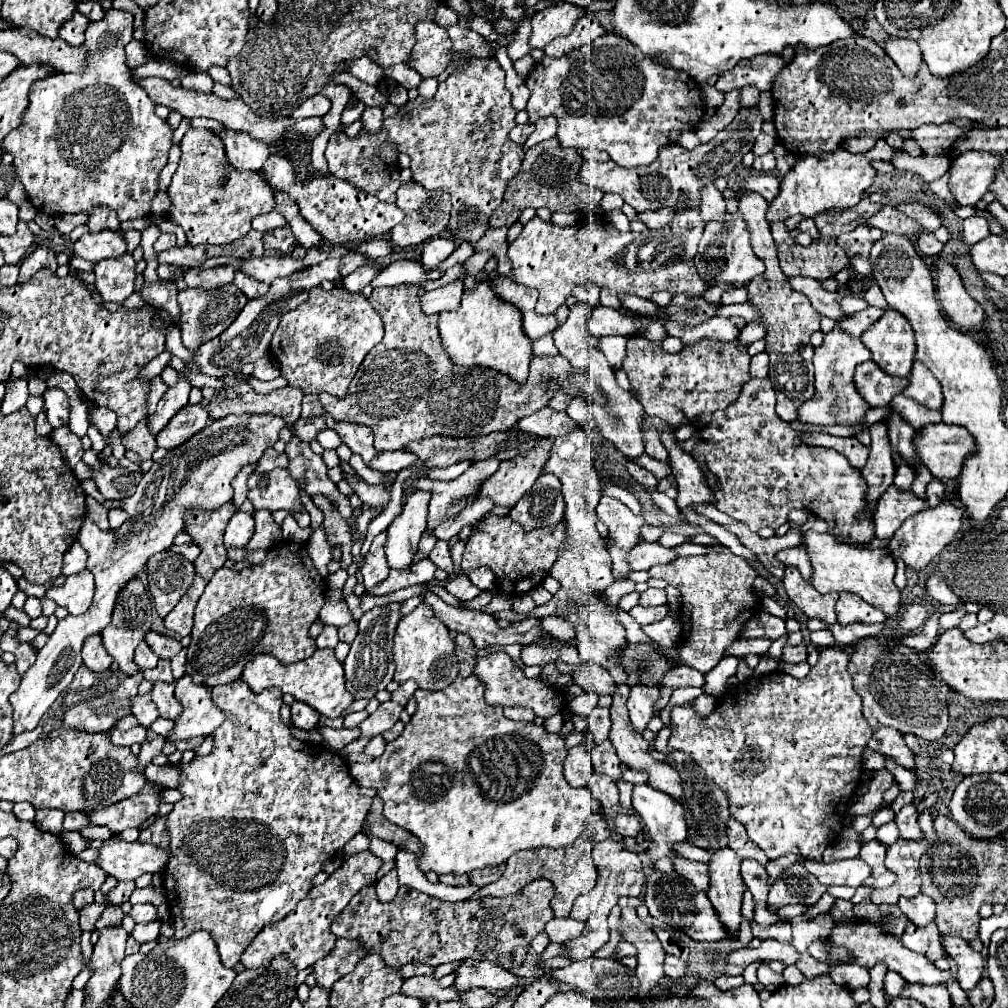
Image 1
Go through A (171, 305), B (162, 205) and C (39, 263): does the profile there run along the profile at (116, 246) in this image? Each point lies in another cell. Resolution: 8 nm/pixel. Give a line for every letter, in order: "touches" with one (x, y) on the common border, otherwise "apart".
A: apart
B: apart
C: apart

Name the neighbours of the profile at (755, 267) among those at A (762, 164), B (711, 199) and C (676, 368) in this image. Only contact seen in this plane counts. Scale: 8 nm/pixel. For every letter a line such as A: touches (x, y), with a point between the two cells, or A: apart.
A: apart
B: touches (716, 219)
C: apart

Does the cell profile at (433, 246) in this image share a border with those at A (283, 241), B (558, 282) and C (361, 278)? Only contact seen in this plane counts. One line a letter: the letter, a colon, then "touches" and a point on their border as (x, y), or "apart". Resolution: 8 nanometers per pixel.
A: apart
B: apart
C: apart

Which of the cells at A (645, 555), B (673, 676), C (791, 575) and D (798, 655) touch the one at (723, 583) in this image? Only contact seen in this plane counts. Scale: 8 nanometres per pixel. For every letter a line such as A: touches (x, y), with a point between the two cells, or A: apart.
A: touches (662, 563)
B: touches (693, 668)
C: apart
D: apart

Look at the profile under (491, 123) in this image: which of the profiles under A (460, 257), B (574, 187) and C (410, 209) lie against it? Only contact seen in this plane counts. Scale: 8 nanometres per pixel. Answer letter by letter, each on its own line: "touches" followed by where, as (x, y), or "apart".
A: touches (465, 240)
B: touches (505, 188)
C: touches (442, 190)

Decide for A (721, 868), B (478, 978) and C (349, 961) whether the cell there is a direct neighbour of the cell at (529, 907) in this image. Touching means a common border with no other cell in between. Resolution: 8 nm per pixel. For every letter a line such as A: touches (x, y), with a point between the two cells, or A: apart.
A: apart
B: touches (486, 960)
C: touches (356, 940)

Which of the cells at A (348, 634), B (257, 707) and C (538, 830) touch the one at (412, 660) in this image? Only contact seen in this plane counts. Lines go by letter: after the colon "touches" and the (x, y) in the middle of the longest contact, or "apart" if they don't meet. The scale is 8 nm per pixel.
A: apart
B: apart
C: touches (437, 690)

